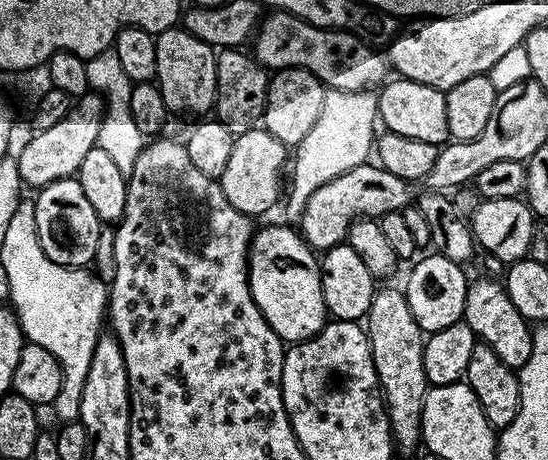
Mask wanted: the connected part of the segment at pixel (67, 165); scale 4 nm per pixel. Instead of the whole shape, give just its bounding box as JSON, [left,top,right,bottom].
[16,93,104,189]

